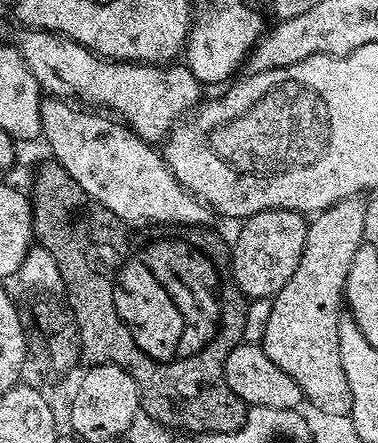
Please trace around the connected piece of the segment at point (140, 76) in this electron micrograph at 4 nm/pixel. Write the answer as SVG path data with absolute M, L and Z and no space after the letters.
M23 28L17 49L29 72L33 72L48 95L64 100L79 97L80 103L116 110L111 112L130 126L138 138L152 144L162 143L180 119L190 115L204 97L204 87L185 64L146 65L136 61L108 60L54 30Z

